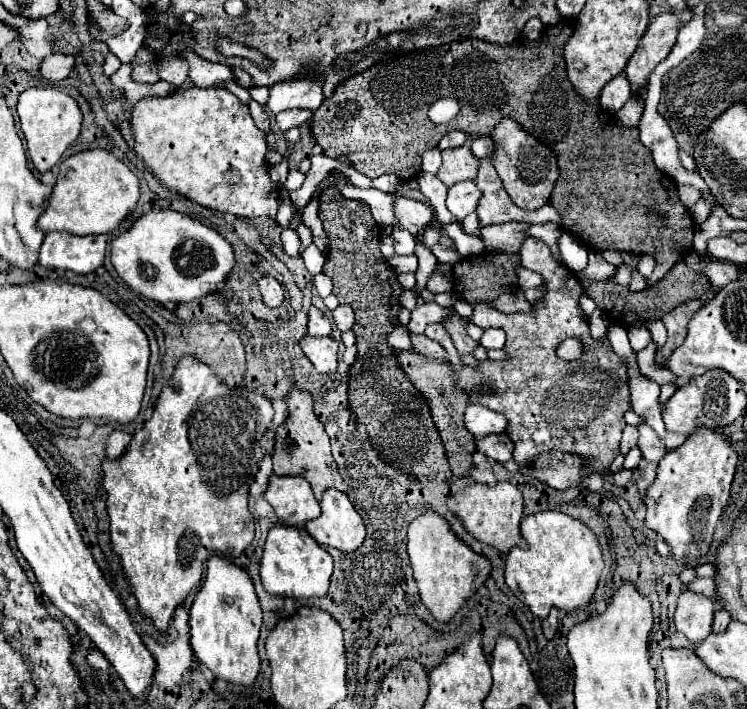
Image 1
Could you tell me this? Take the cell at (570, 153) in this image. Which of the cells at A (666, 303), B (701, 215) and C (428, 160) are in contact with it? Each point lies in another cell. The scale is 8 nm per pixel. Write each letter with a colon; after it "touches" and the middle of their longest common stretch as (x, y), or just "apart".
A: touches (665, 273)
B: touches (692, 218)
C: touches (421, 157)

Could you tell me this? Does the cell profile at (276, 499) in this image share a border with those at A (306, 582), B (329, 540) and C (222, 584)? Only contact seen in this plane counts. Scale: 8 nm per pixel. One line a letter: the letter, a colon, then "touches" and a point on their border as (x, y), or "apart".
A: touches (290, 524)
B: touches (315, 518)
C: apart

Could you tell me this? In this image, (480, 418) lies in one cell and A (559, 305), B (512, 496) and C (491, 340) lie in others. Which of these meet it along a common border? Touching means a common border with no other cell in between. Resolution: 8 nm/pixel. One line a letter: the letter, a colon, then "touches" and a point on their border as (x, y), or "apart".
A: touches (494, 410)
B: apart
C: apart

